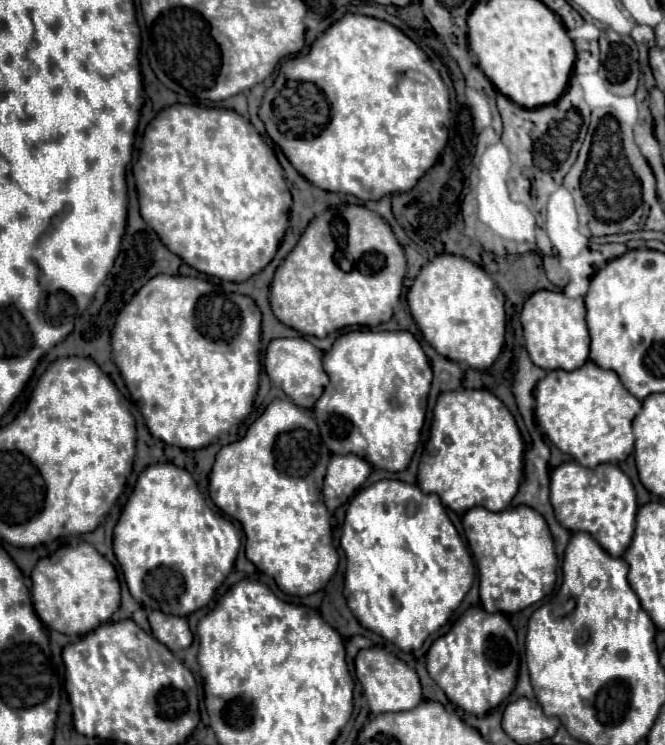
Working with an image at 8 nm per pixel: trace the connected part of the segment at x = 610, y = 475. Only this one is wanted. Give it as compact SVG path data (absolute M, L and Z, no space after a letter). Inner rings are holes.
M564 463L550 475L550 503L556 519L570 531L590 533L612 557L622 557L634 535L636 491L630 479L614 463L598 465L596 471L576 463Z

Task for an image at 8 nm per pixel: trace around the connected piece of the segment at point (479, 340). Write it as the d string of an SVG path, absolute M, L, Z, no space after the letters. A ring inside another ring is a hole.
M436 255L428 265L422 267L414 285L408 291L408 305L414 321L422 329L424 339L446 359L466 363L472 369L490 367L502 351L506 333L506 313L504 295L496 283L486 275L486 271L472 261L458 255Z

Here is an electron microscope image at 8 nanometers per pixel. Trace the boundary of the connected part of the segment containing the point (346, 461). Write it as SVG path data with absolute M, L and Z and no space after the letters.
M334 455L328 463L328 473L324 477L322 499L328 511L336 511L350 497L356 495L360 485L366 483L372 467L368 461L356 455Z

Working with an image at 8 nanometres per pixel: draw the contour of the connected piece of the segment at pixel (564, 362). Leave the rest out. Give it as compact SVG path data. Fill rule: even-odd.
M538 291L528 299L528 303L524 303L520 321L528 355L540 369L576 371L586 363L590 335L586 329L586 307L582 299L568 299L556 291Z

